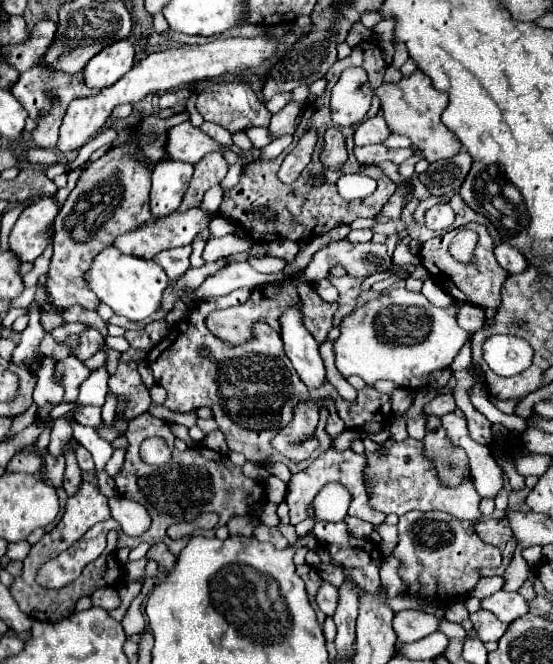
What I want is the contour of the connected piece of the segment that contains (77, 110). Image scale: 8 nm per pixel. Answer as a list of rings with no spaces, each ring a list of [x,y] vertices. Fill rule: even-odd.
[[[236,37],[236,39],[216,39],[204,45],[184,45],[184,47],[152,53],[146,59],[136,61],[136,65],[118,83],[102,89],[98,95],[74,99],[74,103],[68,105],[68,111],[62,119],[56,149],[66,153],[66,151],[74,151],[86,145],[98,131],[102,131],[112,109],[120,103],[138,103],[152,91],[170,91],[174,87],[180,87],[198,79],[234,73],[238,69],[258,67],[262,61],[274,55],[274,47],[276,43],[270,41],[268,37],[254,37],[254,39]]]

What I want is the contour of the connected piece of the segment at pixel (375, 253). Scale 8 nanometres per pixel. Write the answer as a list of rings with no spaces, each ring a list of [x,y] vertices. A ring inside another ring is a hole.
[[[338,239],[326,243],[312,255],[304,277],[310,281],[322,281],[336,265],[342,265],[348,275],[362,279],[372,273],[382,273],[390,269],[392,257],[388,257],[384,243],[350,243],[346,239]]]

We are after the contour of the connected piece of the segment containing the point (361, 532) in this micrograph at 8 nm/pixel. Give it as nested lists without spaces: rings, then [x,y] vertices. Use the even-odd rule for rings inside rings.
[[[344,517],[344,523],[348,525],[348,531],[354,535],[354,537],[370,537],[374,525],[368,523],[368,521],[362,521],[358,517]]]

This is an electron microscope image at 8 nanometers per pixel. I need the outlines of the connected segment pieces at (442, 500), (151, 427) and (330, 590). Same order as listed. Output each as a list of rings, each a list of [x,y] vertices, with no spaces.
[[[410,437],[400,443],[394,441],[384,453],[366,451],[364,481],[370,485],[368,495],[370,507],[384,515],[388,513],[404,515],[408,511],[418,509],[418,511],[444,511],[458,519],[468,519],[472,523],[476,523],[482,517],[482,513],[478,511],[480,495],[474,491],[474,483],[466,479],[460,487],[440,485],[434,465],[422,459],[422,441]]]
[[[148,411],[130,419],[128,431],[126,431],[126,437],[128,437],[126,459],[124,459],[122,469],[114,475],[114,483],[116,483],[120,495],[142,503],[150,511],[152,527],[146,533],[142,533],[140,537],[128,537],[120,529],[118,531],[118,547],[134,549],[142,541],[146,541],[150,545],[154,545],[156,541],[164,541],[168,545],[168,549],[174,555],[178,555],[178,551],[182,549],[180,547],[182,541],[172,541],[170,537],[166,537],[166,529],[170,525],[180,523],[180,521],[190,521],[196,515],[208,513],[208,511],[218,513],[220,525],[226,525],[228,519],[234,515],[248,515],[252,503],[264,501],[264,483],[262,481],[244,477],[242,469],[236,467],[228,459],[228,455],[222,455],[222,453],[212,451],[202,445],[188,447],[186,451],[174,453],[174,459],[166,467],[150,467],[150,465],[142,463],[138,459],[138,443],[142,443],[142,439],[146,439],[150,435],[164,437],[168,441],[168,445],[174,445],[170,429],[162,419],[152,417]]]
[[[324,583],[318,591],[318,597],[316,597],[316,603],[320,607],[320,611],[326,615],[326,617],[332,617],[334,615],[334,609],[338,607],[338,589],[330,583]]]

